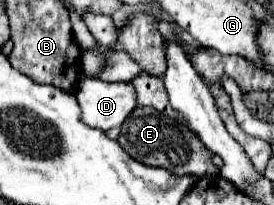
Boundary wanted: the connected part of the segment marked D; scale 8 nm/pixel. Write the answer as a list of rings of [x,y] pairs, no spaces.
[[[83,79],[77,87],[81,121],[109,131],[119,127],[135,109],[135,89],[127,83],[107,83],[101,79]]]

